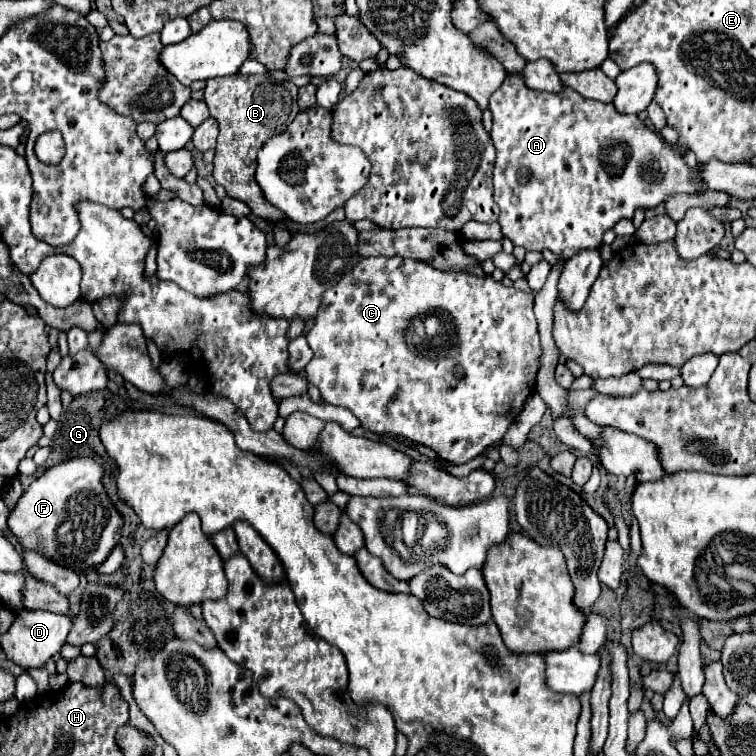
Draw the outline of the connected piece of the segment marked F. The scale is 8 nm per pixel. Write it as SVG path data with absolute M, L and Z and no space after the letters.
M70 458L48 468L22 494L8 518L8 528L24 548L34 548L40 538L46 548L44 554L72 570L102 564L118 544L124 526L124 518L110 502L102 478L104 468L92 458Z

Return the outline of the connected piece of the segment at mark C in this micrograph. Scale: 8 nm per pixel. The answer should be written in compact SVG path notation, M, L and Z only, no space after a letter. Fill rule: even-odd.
M386 256L364 258L364 260L360 260L360 262L356 264L356 268L354 268L352 272L344 274L344 276L342 276L342 280L340 280L338 284L334 284L330 290L326 290L326 292L324 292L324 302L322 302L322 306L320 306L320 312L316 314L316 322L314 322L312 330L306 334L306 340L308 340L310 348L314 350L314 356L312 356L312 360L306 364L306 368L304 368L304 376L308 378L308 382L310 382L310 384L314 384L314 386L320 390L322 398L324 398L328 404L348 408L348 410L350 410L358 420L362 420L362 426L364 426L366 430L370 430L370 432L374 432L374 434L394 434L394 436L402 436L402 438L406 438L406 440L410 440L410 442L420 442L420 444L424 444L424 446L428 446L428 448L432 448L434 452L438 452L438 456L440 456L442 460L450 462L450 464L466 464L468 460L472 460L472 458L480 456L488 446L496 446L496 444L500 444L500 440L502 440L502 436L506 434L508 426L512 424L514 416L516 416L516 414L518 414L518 410L524 406L524 400L526 400L526 398L528 398L528 394L534 390L534 384L536 384L536 372L538 372L538 368L540 368L540 354L542 354L542 350L540 350L538 324L536 324L534 312L532 312L532 306L534 306L534 294L532 294L532 292L528 292L528 294L526 294L526 292L518 292L518 290L514 290L514 288L506 288L502 282L496 282L496 280L492 280L492 278L478 278L478 276L468 274L468 272L458 272L458 274L454 274L454 272L440 272L440 270L434 270L432 266L428 266L428 264L424 264L424 262L410 260L410 258L400 258L400 256L394 256L394 258L386 258ZM428 314L430 314L430 316L432 316L432 314L434 314L434 316L438 316L438 314L440 314L440 316L446 316L446 324L444 324L444 330L442 330L442 334L440 334L440 340L432 340L430 350L424 350L424 348L416 348L416 346L414 346L412 336L410 336L410 340L406 340L406 332L408 332L410 322L412 322L416 316L424 318L424 316L428 316Z

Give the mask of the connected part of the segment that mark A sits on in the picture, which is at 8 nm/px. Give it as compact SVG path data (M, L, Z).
M508 74L504 84L490 96L490 110L492 110L492 118L494 118L494 126L490 130L490 136L494 140L496 146L496 162L494 162L494 200L500 206L500 216L498 222L502 226L502 234L508 236L514 246L524 246L526 250L534 250L534 252L542 252L544 248L552 250L554 254L562 254L564 258L574 256L576 252L584 250L584 248L598 248L602 244L602 236L608 228L612 228L618 220L622 218L632 218L636 208L654 208L658 204L662 204L668 196L672 194L696 194L696 186L690 180L690 170L686 166L686 162L682 160L682 156L668 146L656 132L652 132L648 126L644 126L642 120L638 120L638 116L634 114L620 114L614 104L602 104L596 100L586 100L580 94L576 94L572 88L564 88L560 94L552 94L552 92L540 92L540 90L532 90L524 84L524 76L518 74Z

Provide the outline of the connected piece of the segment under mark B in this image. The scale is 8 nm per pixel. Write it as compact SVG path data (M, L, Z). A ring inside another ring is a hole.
M236 74L230 78L212 78L206 82L204 90L204 102L210 108L210 116L216 118L220 124L212 176L220 186L226 188L228 196L242 200L250 208L252 216L264 218L268 222L278 222L284 220L286 216L276 206L270 206L264 200L264 194L254 180L256 152L262 148L262 144L268 138L284 132L286 126L296 118L296 114L300 112L296 100L298 100L298 86L294 82L288 80L276 82L266 76ZM246 158L250 158L252 162L246 164Z

